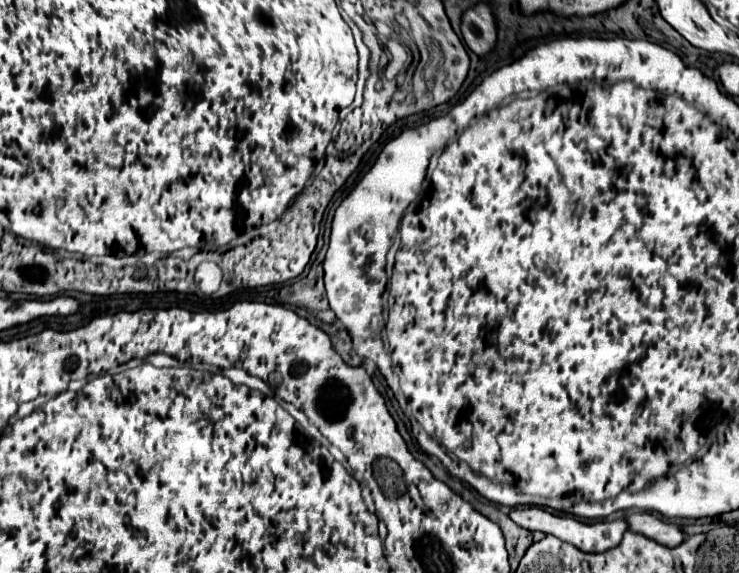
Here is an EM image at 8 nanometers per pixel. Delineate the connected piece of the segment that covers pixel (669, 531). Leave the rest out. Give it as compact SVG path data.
M630 513L624 517L624 521L628 523L628 529L632 533L640 533L666 547L676 547L684 541L684 533L680 531L680 527L666 523L650 513Z

